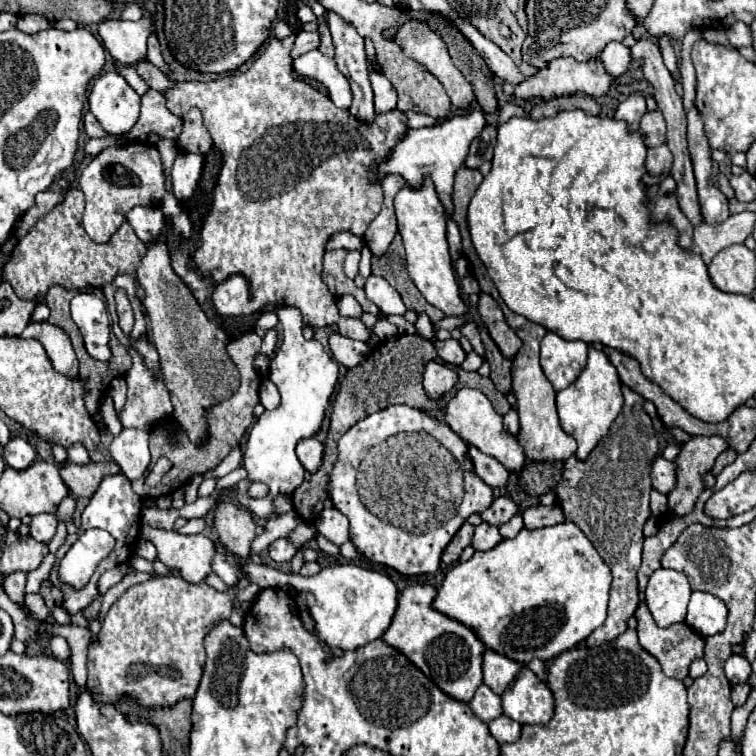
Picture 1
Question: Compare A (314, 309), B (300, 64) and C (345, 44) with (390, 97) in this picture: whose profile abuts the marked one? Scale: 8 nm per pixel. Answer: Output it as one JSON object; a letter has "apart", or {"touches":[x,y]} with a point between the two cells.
{"A":{"touches":[386,111]},"B":"apart","C":{"touches":[372,91]}}

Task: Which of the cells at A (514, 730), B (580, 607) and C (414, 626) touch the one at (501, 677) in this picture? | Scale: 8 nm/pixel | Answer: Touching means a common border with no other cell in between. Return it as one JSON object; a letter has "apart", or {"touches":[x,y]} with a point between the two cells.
{"A":"apart","B":{"touches":[505,656]},"C":{"touches":[481,665]}}

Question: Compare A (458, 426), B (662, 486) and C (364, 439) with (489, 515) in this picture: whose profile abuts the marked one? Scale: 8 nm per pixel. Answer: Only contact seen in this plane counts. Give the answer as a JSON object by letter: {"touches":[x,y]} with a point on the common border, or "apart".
{"A":"apart","B":"apart","C":{"touches":[489,505]}}

